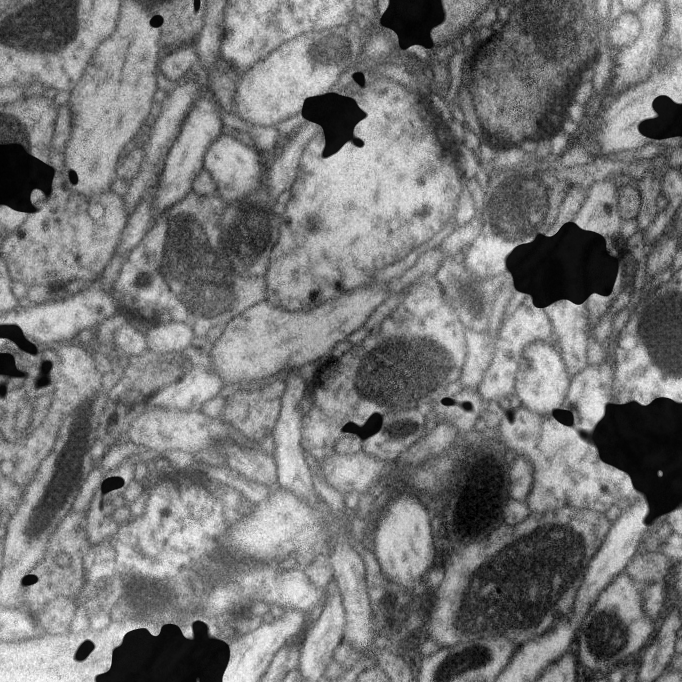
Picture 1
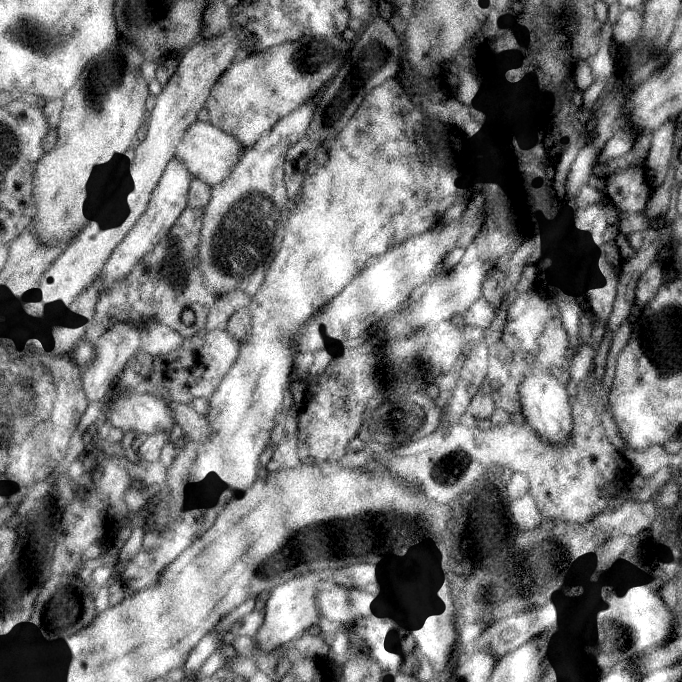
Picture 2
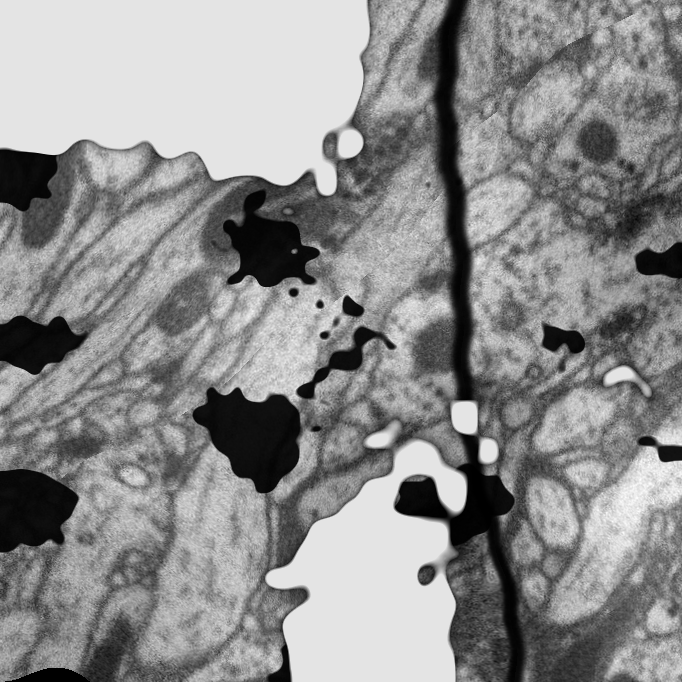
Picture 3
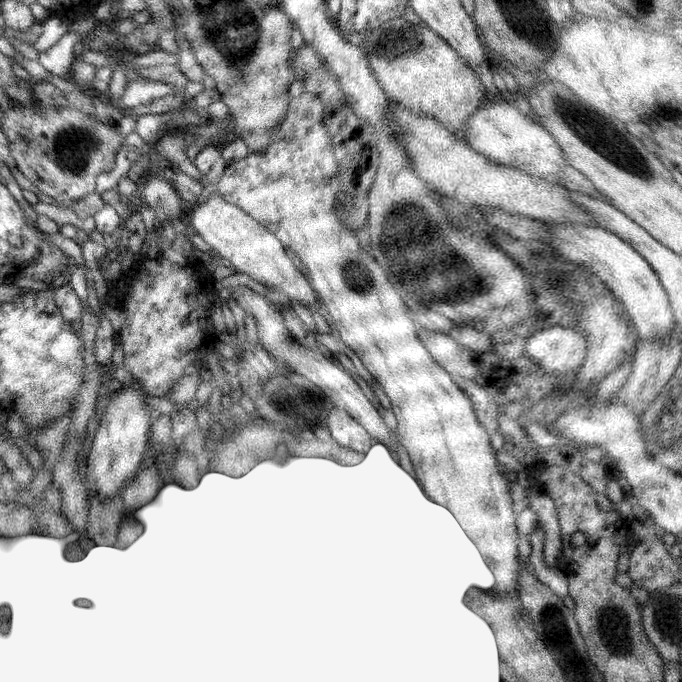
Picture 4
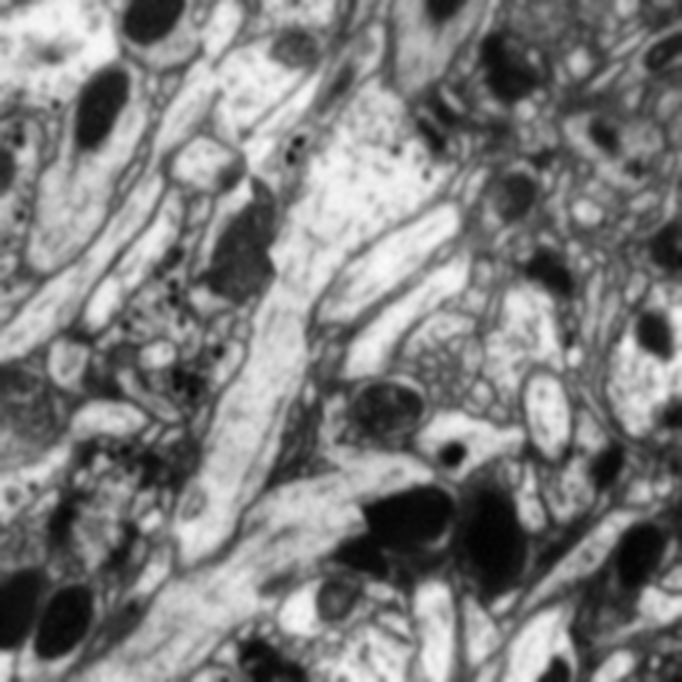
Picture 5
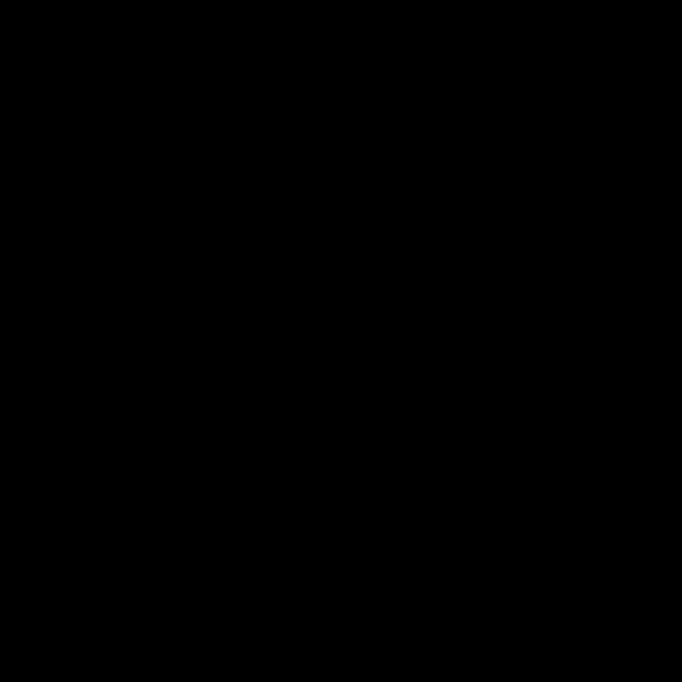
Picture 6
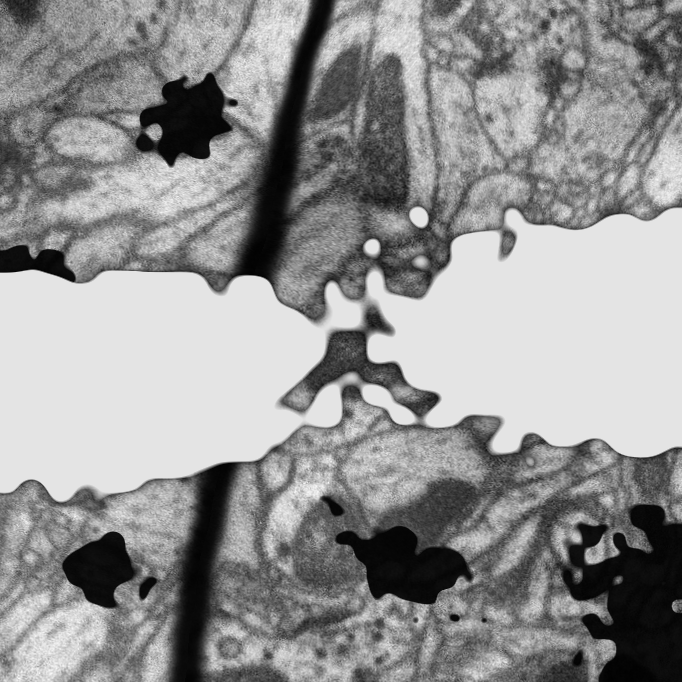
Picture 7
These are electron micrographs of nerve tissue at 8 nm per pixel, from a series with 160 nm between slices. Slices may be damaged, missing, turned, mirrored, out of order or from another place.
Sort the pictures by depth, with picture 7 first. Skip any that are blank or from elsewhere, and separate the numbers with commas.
7, 3, 4, 5, 2, 1

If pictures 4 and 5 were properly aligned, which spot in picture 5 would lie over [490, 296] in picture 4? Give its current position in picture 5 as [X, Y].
[197, 302]

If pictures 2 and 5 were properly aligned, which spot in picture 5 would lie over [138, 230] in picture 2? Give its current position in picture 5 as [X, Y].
[143, 243]

